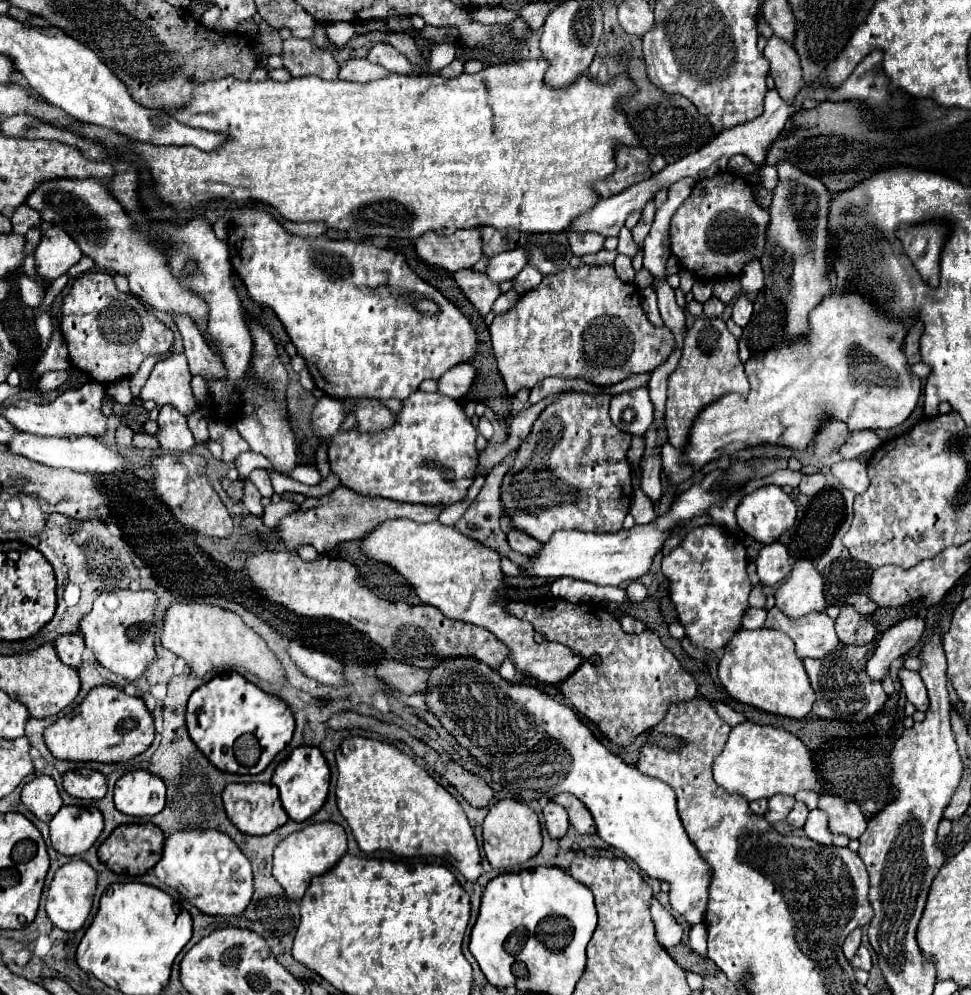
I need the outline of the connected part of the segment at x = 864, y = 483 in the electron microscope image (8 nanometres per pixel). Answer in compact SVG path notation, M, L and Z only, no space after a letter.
M858 459L834 463L832 465L832 475L836 479L840 479L854 493L864 493L868 489L868 485L870 485L870 479L868 479L868 473L866 473L866 465L860 463Z

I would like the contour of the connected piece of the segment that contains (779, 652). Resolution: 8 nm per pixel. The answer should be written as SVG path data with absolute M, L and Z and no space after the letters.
M740 629L720 657L718 677L732 699L790 719L804 719L816 701L802 659L794 651L794 641L774 629Z

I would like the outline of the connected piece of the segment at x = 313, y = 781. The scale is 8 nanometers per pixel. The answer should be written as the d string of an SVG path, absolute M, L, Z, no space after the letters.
M296 747L288 761L280 763L272 775L272 785L278 787L282 805L290 819L294 821L306 821L310 815L314 815L326 801L328 787L330 787L330 769L326 759L322 757L318 747Z

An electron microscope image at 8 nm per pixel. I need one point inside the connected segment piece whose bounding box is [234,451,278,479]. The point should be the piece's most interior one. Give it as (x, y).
(245, 462)

